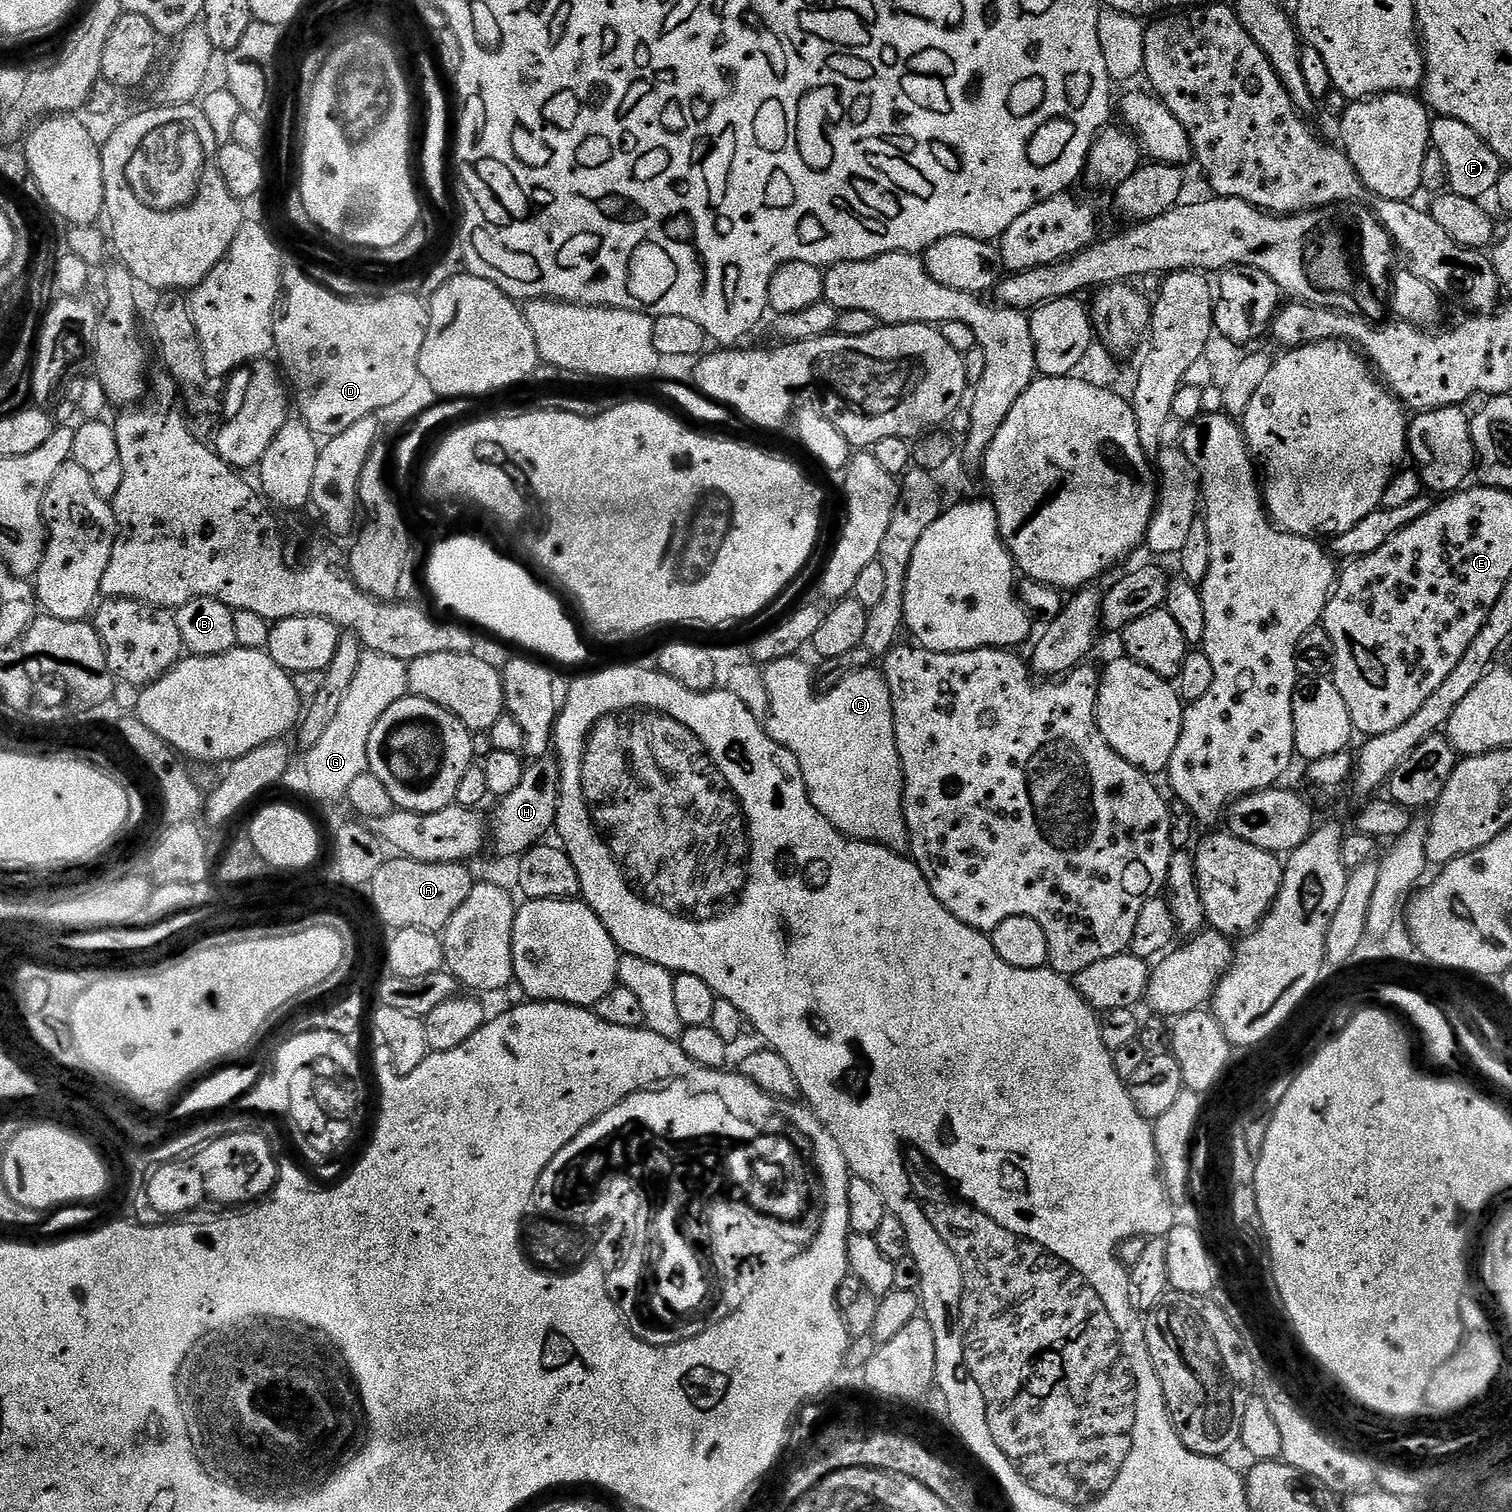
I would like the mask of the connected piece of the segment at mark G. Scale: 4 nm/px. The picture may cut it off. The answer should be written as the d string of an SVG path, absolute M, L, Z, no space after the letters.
M365 649L358 673L350 682L344 699L322 739L304 756L304 772L311 794L324 802L343 801L350 785L368 769L370 733L378 718L406 695L409 695L408 664L389 655Z

